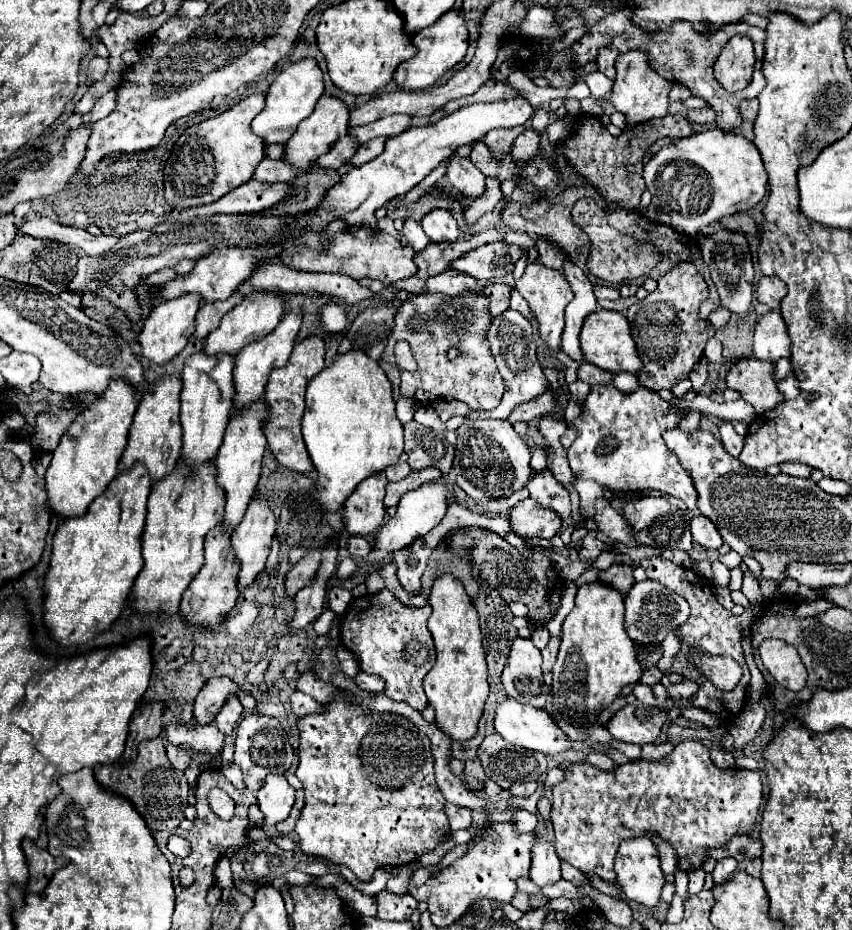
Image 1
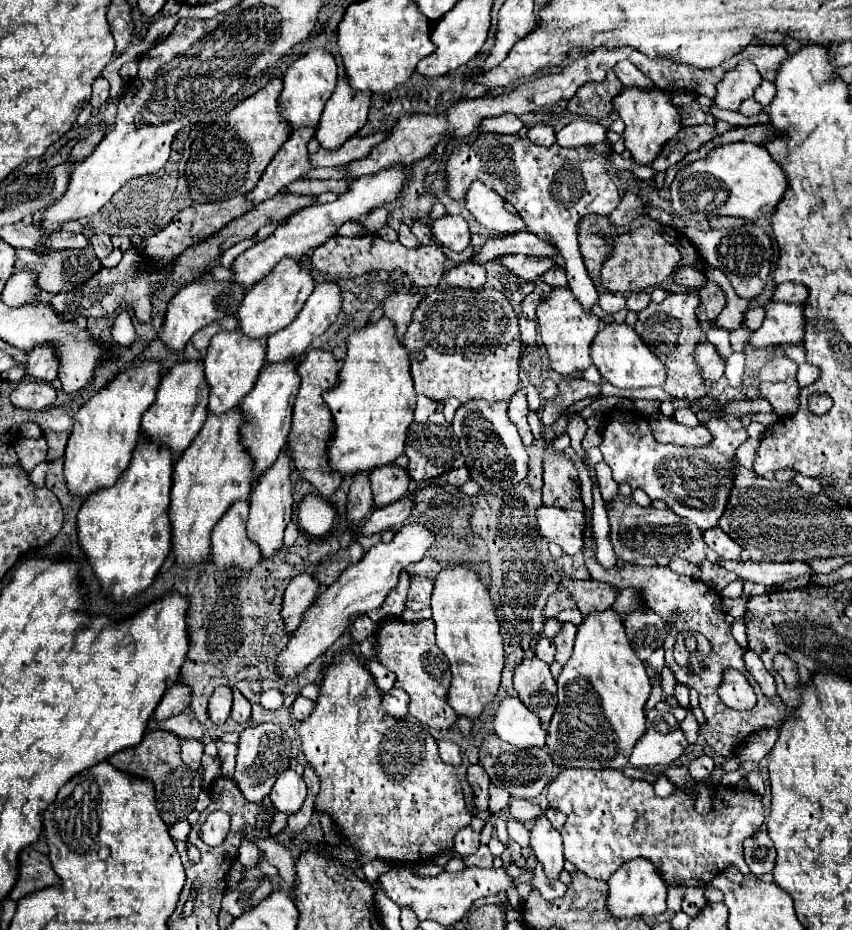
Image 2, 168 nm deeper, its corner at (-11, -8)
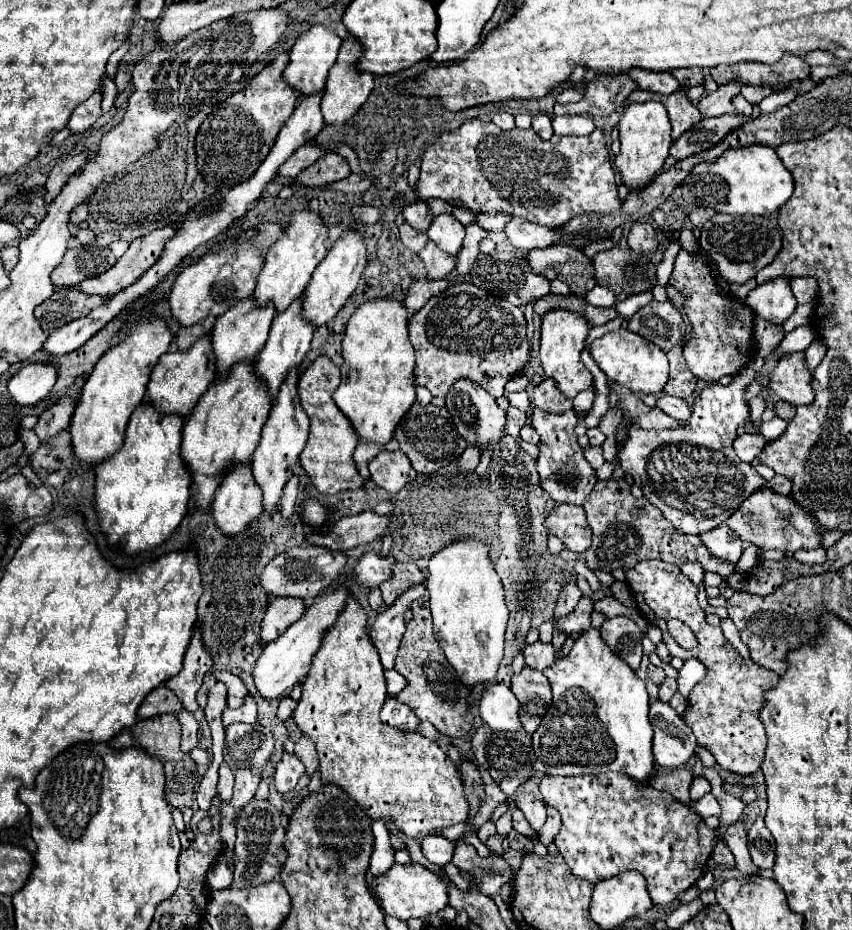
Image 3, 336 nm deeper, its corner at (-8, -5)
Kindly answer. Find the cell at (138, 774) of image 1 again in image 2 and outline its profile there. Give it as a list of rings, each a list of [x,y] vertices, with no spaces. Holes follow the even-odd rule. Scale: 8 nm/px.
[[[151,729],[145,733],[143,741],[137,747],[127,751],[119,751],[107,759],[115,769],[135,775],[139,779],[147,779],[155,785],[155,801],[159,817],[165,821],[167,827],[173,827],[177,821],[185,821],[187,815],[195,809],[197,795],[201,791],[201,777],[197,771],[191,771],[179,757],[179,739],[167,731]]]

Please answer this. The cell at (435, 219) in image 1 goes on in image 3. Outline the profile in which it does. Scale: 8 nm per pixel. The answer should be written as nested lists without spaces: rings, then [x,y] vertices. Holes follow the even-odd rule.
[[[440,214],[432,220],[432,226],[428,228],[428,236],[438,248],[456,256],[462,248],[464,226],[452,214]]]

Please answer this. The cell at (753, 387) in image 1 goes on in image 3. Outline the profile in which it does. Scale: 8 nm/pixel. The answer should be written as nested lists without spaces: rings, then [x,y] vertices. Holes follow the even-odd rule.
[[[794,352],[784,356],[770,376],[770,390],[778,394],[780,400],[794,406],[810,404],[814,400],[814,390],[810,386],[812,372],[808,372],[804,352]]]

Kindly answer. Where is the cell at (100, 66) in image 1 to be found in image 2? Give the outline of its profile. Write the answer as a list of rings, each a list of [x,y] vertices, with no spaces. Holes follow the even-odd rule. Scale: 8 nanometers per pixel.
[[[97,77],[93,83],[93,95],[91,95],[91,103],[93,103],[91,115],[95,115],[107,99],[109,99],[109,81],[105,77]]]

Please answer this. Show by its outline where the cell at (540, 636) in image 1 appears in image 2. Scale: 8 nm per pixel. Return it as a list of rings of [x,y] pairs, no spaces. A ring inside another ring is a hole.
[[[541,635],[539,641],[537,641],[537,645],[535,645],[535,655],[541,661],[545,661],[545,663],[551,665],[553,663],[553,657],[555,657],[555,643],[553,643],[553,639]]]

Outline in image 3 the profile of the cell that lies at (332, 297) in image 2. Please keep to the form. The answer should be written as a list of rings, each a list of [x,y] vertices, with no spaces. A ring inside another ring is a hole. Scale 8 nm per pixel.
[[[352,226],[338,238],[338,242],[334,242],[334,246],[328,250],[326,258],[318,264],[316,272],[312,274],[312,280],[310,280],[308,288],[304,290],[304,300],[302,300],[304,316],[314,326],[322,326],[328,320],[332,320],[336,316],[336,312],[346,304],[346,300],[354,292],[354,288],[358,286],[358,280],[360,280],[366,264],[368,264],[368,258],[366,258],[364,234],[358,230],[358,226]]]

